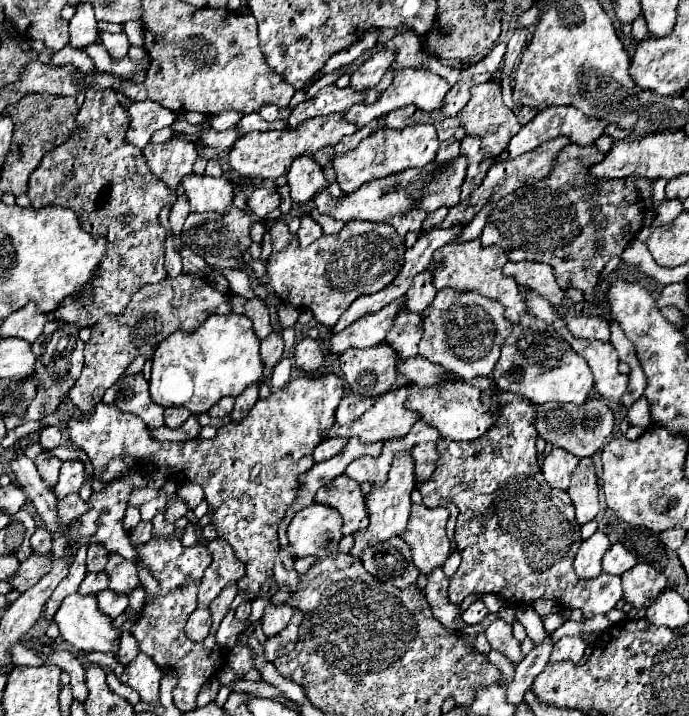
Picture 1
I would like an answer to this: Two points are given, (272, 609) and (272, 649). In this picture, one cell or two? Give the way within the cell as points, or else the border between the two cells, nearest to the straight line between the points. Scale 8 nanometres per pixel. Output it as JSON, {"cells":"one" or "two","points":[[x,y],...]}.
{"cells":"two","points":[[268,638],[276,636],[276,634],[279,634],[284,628],[286,628],[288,622],[290,622],[290,618],[292,618],[295,611]]}

